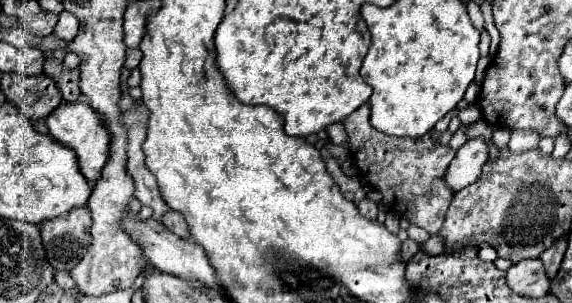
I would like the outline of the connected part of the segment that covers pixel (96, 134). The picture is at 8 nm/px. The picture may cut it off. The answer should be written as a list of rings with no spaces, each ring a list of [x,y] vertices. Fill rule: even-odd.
[[[64,102],[54,112],[50,112],[50,116],[46,118],[46,126],[48,126],[48,134],[56,142],[76,152],[82,174],[86,176],[88,182],[94,184],[100,178],[100,172],[108,160],[108,142],[110,142],[110,136],[106,134],[106,128],[102,126],[100,118],[90,110],[86,102]]]

